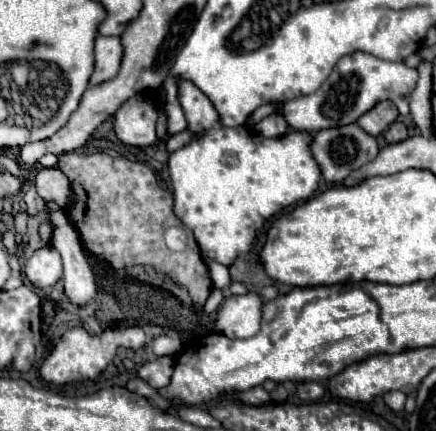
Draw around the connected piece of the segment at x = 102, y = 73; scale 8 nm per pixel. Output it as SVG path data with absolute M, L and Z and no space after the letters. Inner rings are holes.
M98 36L96 38L96 48L94 48L94 58L96 58L96 68L90 78L92 86L98 86L102 82L112 80L122 62L122 42L120 36Z

